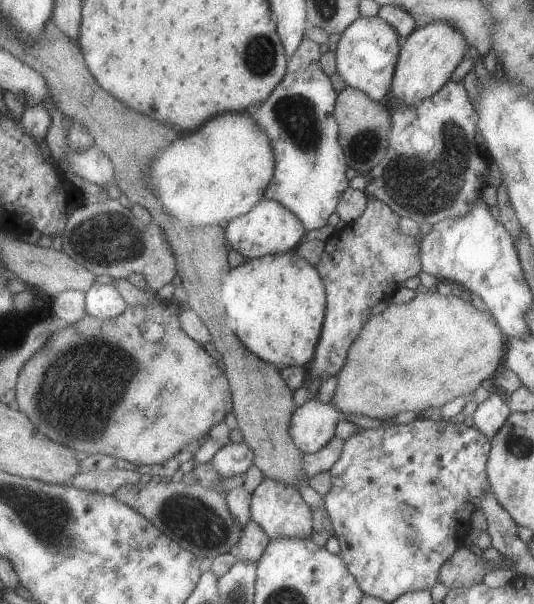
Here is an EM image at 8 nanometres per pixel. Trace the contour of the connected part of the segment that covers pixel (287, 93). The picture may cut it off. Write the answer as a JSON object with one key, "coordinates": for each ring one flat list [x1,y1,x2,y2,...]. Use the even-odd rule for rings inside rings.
{"coordinates":[[304,38,286,63,283,78,261,103,261,107,249,115,264,130,274,154,274,173,264,190,263,198,280,202,285,209,295,214,306,231,327,224,327,218,335,212,336,204,348,187,345,177,348,166,338,143,338,126,332,113,338,92,332,87,328,74,321,70,320,56,319,45]]}

